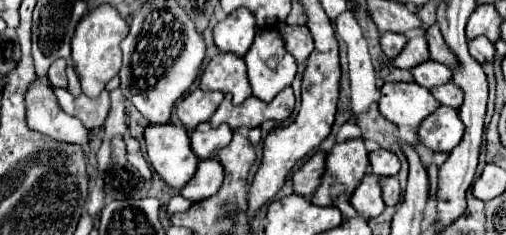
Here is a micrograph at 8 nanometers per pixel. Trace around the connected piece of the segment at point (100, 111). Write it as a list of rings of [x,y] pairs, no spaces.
[[[53,87],[55,97],[59,99],[63,111],[67,111],[69,115],[81,119],[85,123],[85,127],[101,127],[107,119],[107,113],[111,109],[111,101],[109,101],[109,91],[103,91],[99,97],[91,99],[87,95],[71,95],[69,89],[61,89],[61,87]]]

